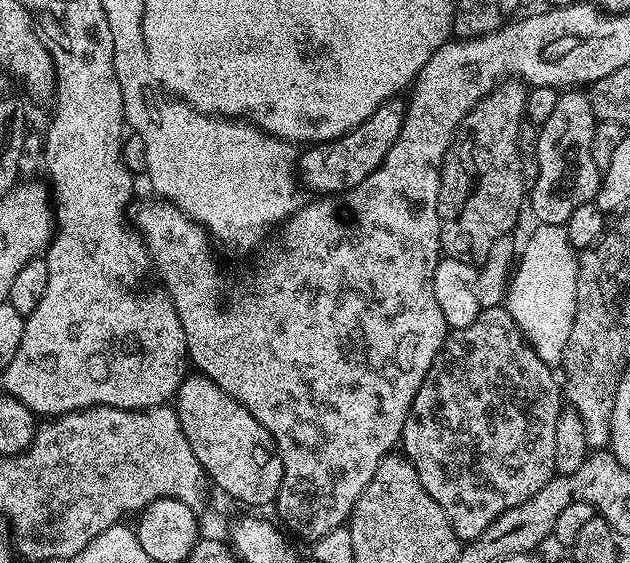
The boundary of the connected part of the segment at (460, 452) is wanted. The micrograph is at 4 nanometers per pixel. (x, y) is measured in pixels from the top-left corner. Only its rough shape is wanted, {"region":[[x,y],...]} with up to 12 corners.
{"region":[[502,304],[401,438],[460,542],[556,475],[561,385]]}

